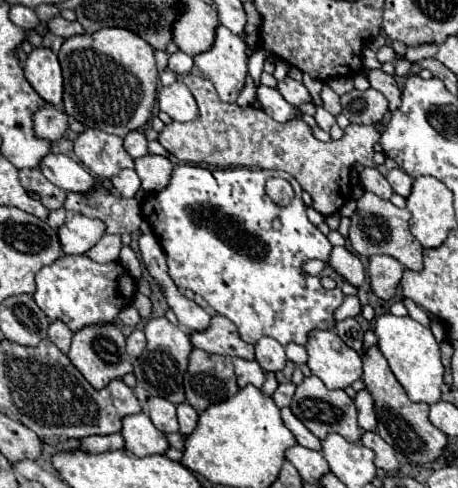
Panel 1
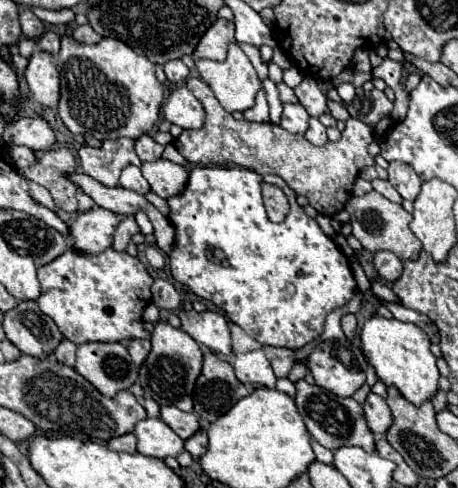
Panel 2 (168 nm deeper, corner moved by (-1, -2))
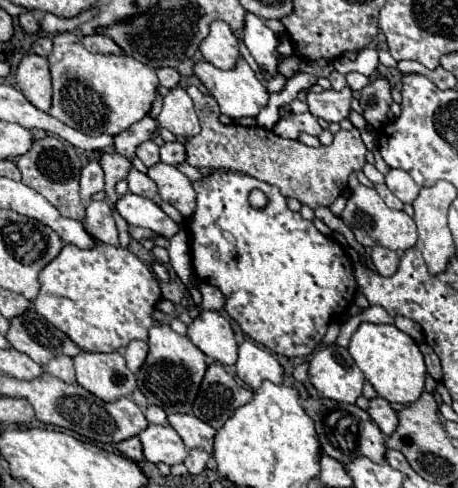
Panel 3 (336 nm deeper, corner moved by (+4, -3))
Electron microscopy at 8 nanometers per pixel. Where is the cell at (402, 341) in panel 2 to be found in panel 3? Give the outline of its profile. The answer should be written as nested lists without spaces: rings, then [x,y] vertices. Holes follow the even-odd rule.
[[[361,322],[349,344],[349,354],[373,384],[377,394],[389,402],[413,404],[425,392],[425,362],[415,340],[401,332],[395,324]]]

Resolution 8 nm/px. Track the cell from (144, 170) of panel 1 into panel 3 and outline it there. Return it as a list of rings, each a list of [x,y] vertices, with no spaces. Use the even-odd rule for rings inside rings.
[[[159,162],[147,170],[147,176],[157,184],[159,198],[163,202],[173,204],[185,218],[189,218],[195,210],[195,192],[191,180],[181,174],[175,166]]]

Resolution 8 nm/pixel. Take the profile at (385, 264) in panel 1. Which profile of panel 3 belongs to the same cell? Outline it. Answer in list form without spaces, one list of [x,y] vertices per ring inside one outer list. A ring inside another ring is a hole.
[[[383,246],[373,248],[371,260],[373,260],[373,266],[377,268],[377,272],[381,276],[393,276],[397,266],[399,266],[399,254],[389,250],[389,248],[383,248]]]

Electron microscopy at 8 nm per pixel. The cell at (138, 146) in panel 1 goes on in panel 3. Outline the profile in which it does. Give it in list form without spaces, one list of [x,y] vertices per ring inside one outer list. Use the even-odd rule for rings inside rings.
[[[147,140],[143,144],[139,144],[137,148],[137,158],[145,164],[145,166],[155,166],[159,162],[159,146],[153,140]]]

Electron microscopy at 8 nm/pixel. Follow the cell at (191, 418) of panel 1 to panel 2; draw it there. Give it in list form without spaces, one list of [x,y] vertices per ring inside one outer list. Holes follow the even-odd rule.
[[[202,429],[200,433],[192,435],[188,441],[186,441],[186,451],[192,455],[192,459],[200,459],[204,453],[206,453],[206,447],[208,447],[208,437],[206,437],[206,429]]]

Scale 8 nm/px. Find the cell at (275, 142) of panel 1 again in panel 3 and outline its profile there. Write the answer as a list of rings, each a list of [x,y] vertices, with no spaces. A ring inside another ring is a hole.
[[[187,86],[187,94],[193,98],[195,112],[201,120],[201,132],[185,142],[187,162],[195,168],[211,168],[211,170],[233,170],[249,174],[257,180],[275,184],[285,198],[297,198],[301,204],[309,208],[331,206],[347,188],[347,178],[355,170],[363,170],[367,148],[353,130],[339,130],[335,134],[333,144],[329,146],[305,146],[299,140],[287,140],[277,136],[273,130],[265,128],[245,128],[239,124],[221,124],[219,122],[219,106],[215,98],[203,92],[197,86]]]

